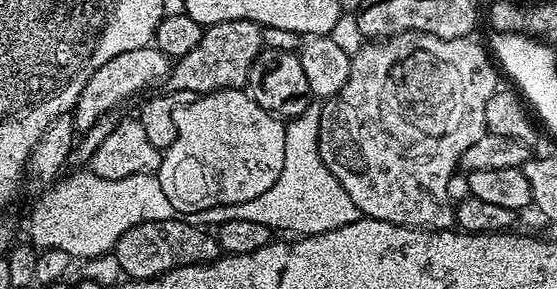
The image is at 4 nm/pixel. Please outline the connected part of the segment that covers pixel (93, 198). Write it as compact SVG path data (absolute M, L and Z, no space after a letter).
M85 168L59 177L43 190L46 191L30 210L30 240L42 250L60 248L60 252L68 252L74 260L109 255L120 236L124 236L128 228L136 228L136 224L179 217L172 200L164 196L160 180L153 174L108 180Z

